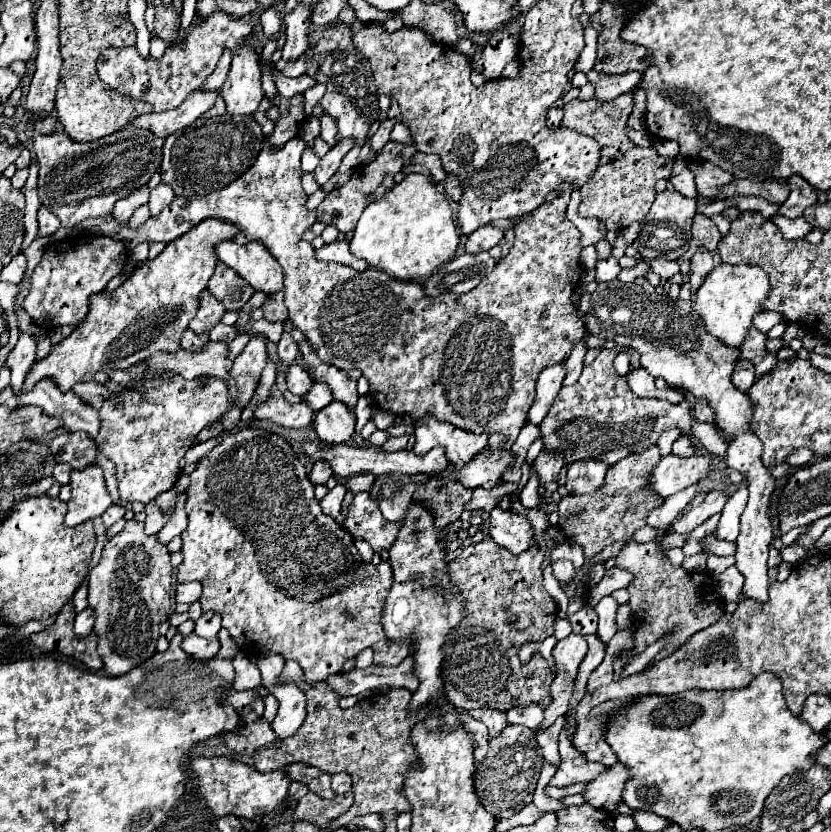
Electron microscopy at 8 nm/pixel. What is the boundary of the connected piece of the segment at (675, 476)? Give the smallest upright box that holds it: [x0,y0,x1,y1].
[650,456,712,498]

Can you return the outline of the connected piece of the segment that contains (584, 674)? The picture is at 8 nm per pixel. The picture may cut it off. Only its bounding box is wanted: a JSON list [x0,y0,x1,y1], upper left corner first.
[574,635,606,698]

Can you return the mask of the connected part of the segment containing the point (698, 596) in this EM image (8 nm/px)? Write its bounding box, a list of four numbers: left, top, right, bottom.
[616,542,726,664]

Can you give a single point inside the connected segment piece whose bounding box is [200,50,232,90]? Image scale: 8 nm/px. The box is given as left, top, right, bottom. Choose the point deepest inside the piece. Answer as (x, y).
(214, 82)

